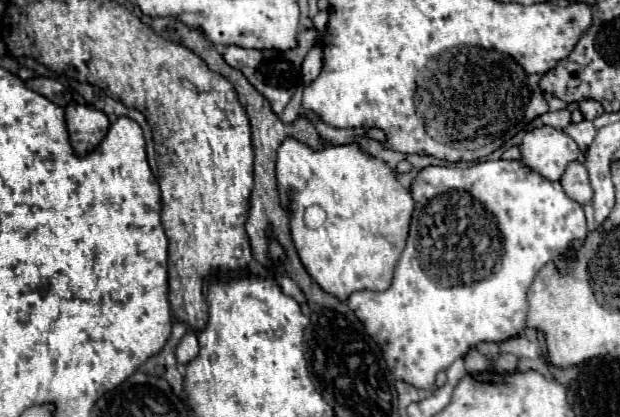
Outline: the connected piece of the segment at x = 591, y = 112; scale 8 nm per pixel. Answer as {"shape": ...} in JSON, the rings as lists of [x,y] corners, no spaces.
{"shape":[[[583,100],[583,102],[579,102],[579,110],[583,112],[583,116],[585,116],[587,120],[595,120],[597,116],[603,114],[601,104],[595,102],[595,100]]]}

